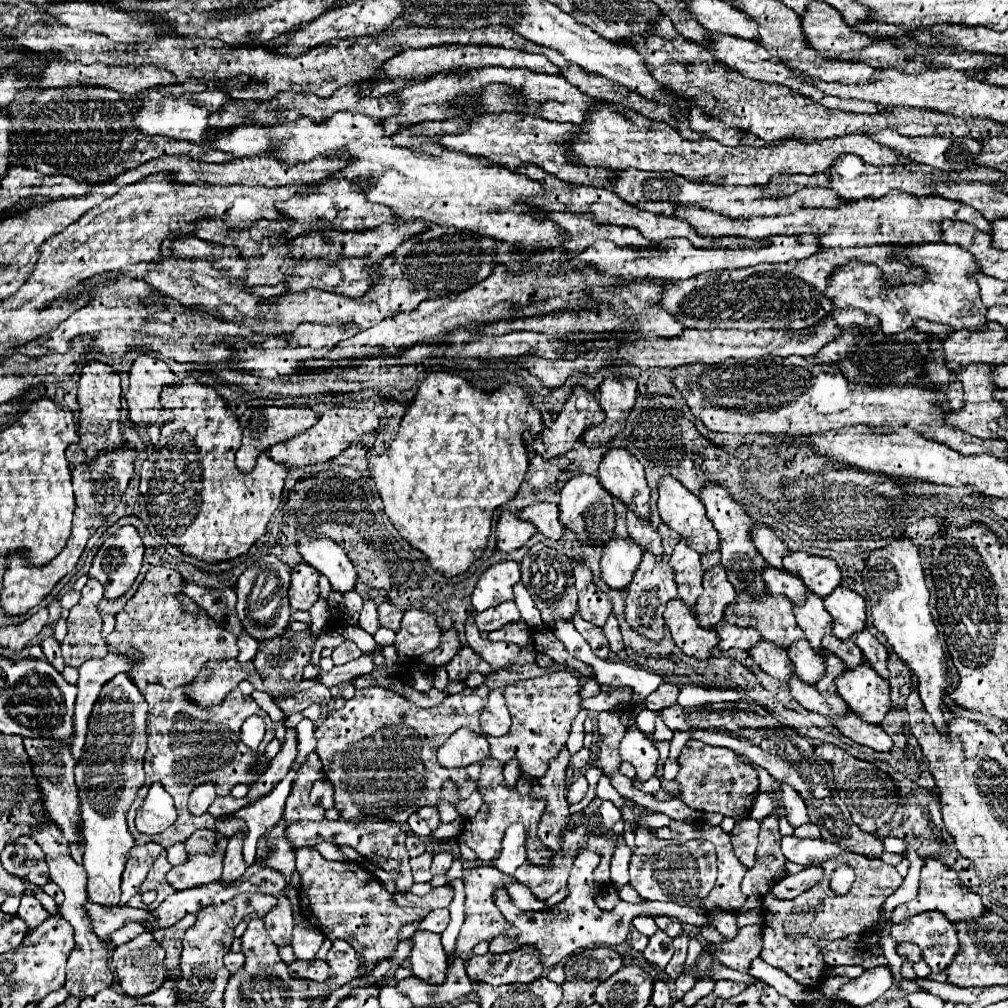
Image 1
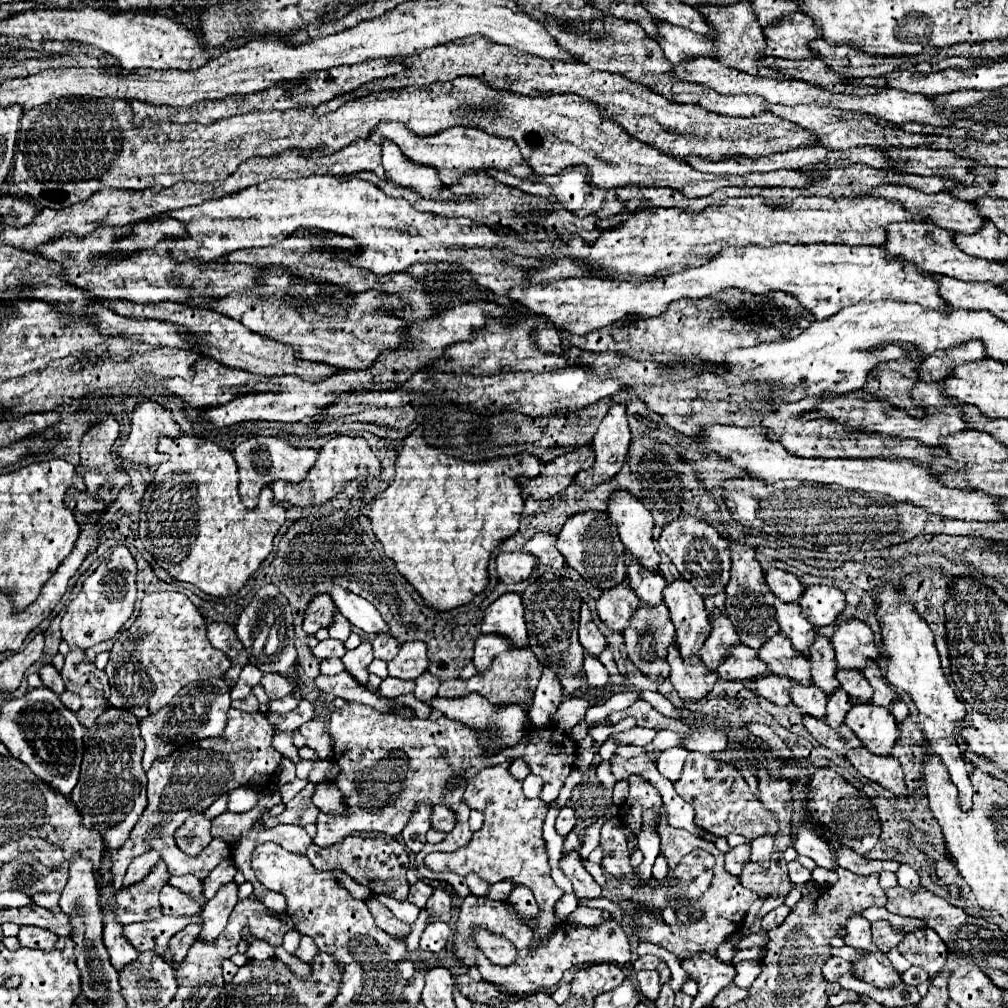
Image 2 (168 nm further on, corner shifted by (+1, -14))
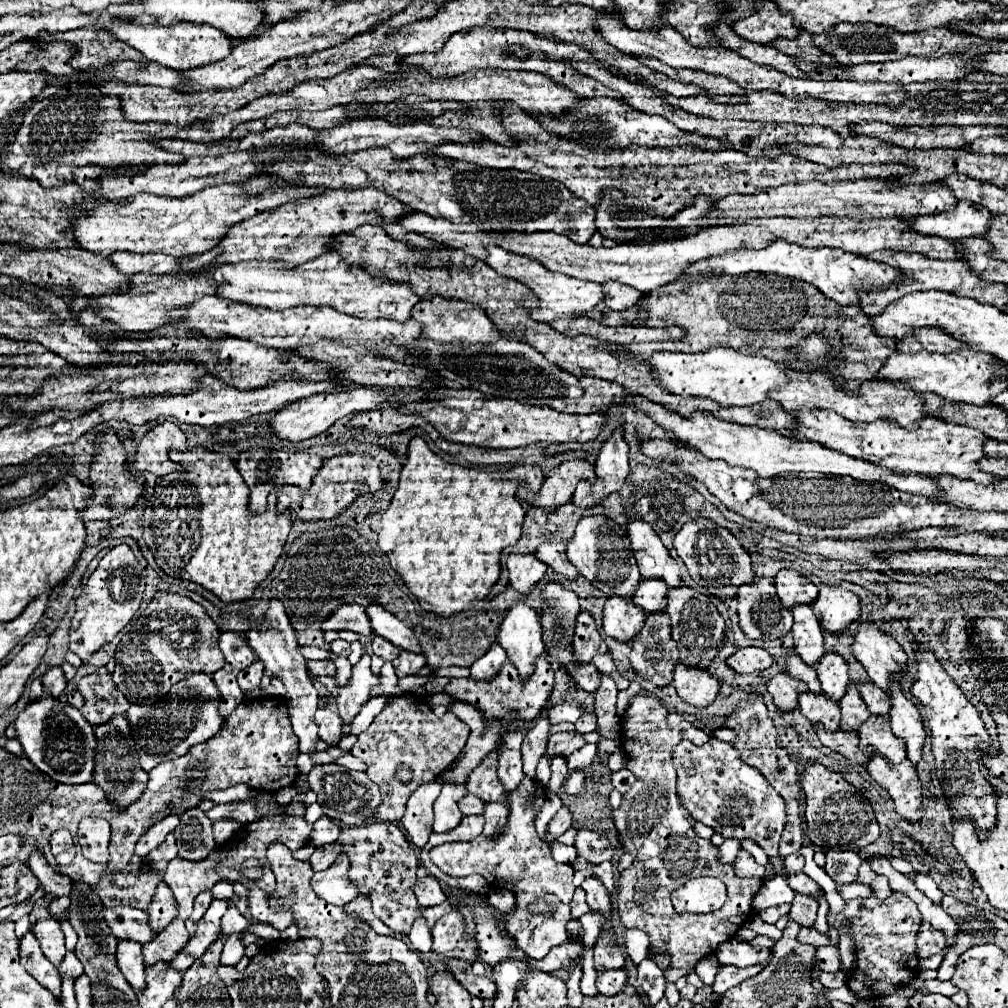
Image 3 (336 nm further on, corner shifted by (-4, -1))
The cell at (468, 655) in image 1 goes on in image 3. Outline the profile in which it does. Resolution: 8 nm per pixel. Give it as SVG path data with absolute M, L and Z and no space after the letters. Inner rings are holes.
M542 655L538 659L536 671L532 675L532 679L528 679L528 683L520 683L520 677L516 675L516 669L510 667L510 663L506 661L500 675L496 675L496 679L492 683L480 683L474 679L452 679L448 685L448 695L452 695L456 701L468 703L476 709L480 709L484 713L486 719L486 727L492 727L496 721L532 721L540 715L540 709L546 705L550 691L552 691L552 683L554 683L554 671L550 667L550 663L546 661L546 657Z

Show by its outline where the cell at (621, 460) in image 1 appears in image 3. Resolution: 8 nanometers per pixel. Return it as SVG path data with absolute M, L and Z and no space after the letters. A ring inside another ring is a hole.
M632 521L628 525L628 537L634 557L640 567L642 579L662 579L668 587L682 587L680 567L662 545L660 537L644 521Z

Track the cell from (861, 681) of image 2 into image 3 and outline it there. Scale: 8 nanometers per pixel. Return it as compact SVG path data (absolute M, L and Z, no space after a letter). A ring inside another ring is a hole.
M860 683L858 691L860 691L860 695L862 695L862 699L864 699L864 703L866 703L866 707L868 707L868 711L872 715L888 719L892 701L890 701L890 697L888 697L886 691L882 691L880 687L876 687L874 683Z

